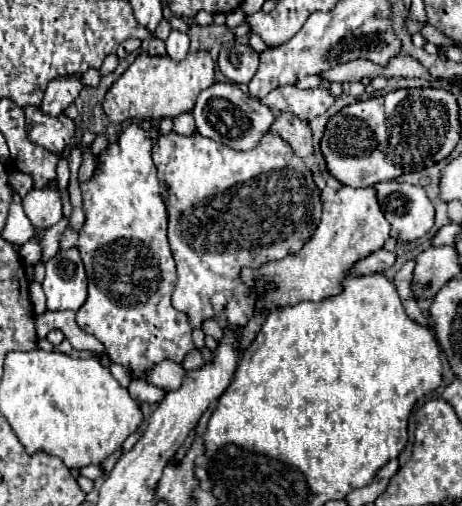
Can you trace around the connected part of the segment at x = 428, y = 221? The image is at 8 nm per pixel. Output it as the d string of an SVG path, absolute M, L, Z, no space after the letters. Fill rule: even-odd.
M382 181L374 185L378 195L378 205L390 223L390 235L398 241L414 241L426 235L434 225L434 207L426 195L426 191L418 185L400 183L400 181Z

